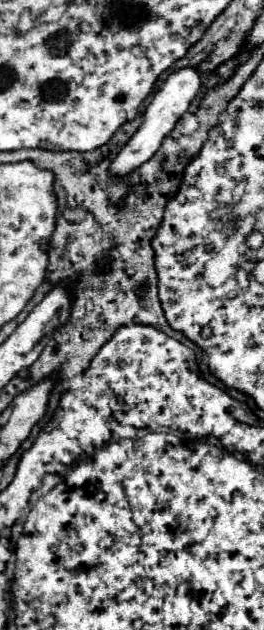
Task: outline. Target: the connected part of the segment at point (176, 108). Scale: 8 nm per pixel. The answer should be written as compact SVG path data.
M183 67L175 73L171 73L165 79L165 83L161 85L161 89L155 93L153 101L147 105L147 109L143 113L143 125L139 127L139 131L129 139L129 143L119 151L119 155L111 163L111 173L123 177L123 175L129 175L139 165L143 165L145 161L149 161L155 155L155 151L161 147L161 141L167 137L167 133L175 127L179 117L187 111L187 107L191 105L191 101L199 93L199 89L201 89L201 77L199 77L197 67Z

